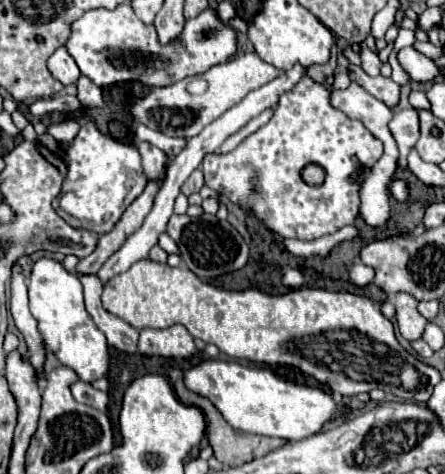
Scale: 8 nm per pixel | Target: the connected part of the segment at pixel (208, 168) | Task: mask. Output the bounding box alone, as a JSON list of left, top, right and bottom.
[202,76,382,241]

